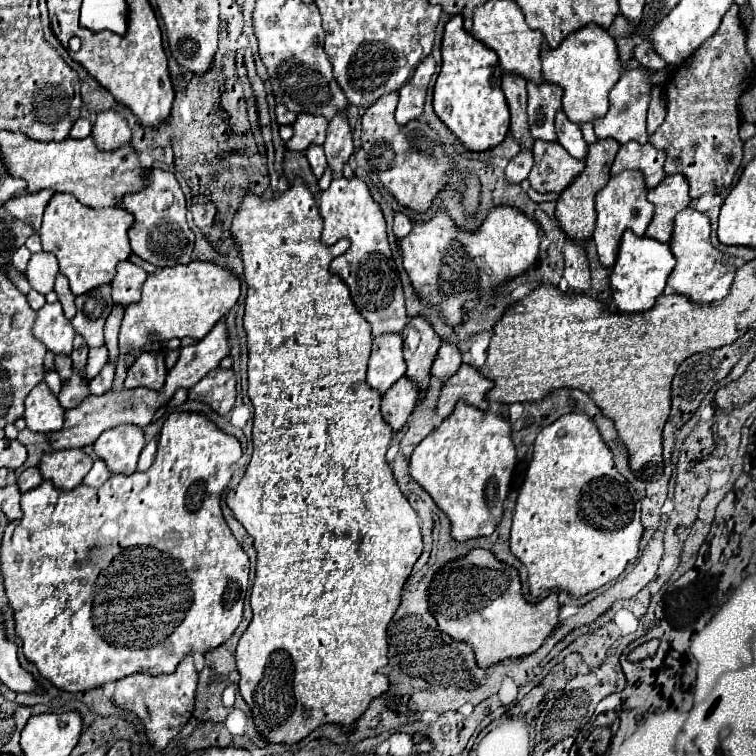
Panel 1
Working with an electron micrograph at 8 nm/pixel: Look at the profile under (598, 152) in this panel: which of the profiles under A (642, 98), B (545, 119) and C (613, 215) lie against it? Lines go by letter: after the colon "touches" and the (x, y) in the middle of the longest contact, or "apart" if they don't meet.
A: touches (610, 138)
B: apart
C: touches (594, 207)

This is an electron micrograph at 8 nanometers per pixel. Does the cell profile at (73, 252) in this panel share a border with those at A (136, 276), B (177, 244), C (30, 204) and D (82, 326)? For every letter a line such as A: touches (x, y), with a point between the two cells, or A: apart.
A: touches (116, 269)
B: touches (131, 226)
C: touches (44, 211)
D: touches (92, 289)

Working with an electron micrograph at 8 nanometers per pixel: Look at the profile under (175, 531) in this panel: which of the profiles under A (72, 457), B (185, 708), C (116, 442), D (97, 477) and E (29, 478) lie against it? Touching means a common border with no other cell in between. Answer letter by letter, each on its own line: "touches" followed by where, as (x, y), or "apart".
A: touches (61, 490)
B: touches (156, 675)
C: touches (125, 474)
D: touches (100, 485)
E: touches (33, 488)

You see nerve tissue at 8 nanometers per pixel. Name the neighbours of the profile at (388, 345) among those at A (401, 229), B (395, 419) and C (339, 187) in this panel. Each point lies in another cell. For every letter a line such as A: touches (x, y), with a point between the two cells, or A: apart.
A: apart
B: touches (393, 384)
C: touches (388, 333)

